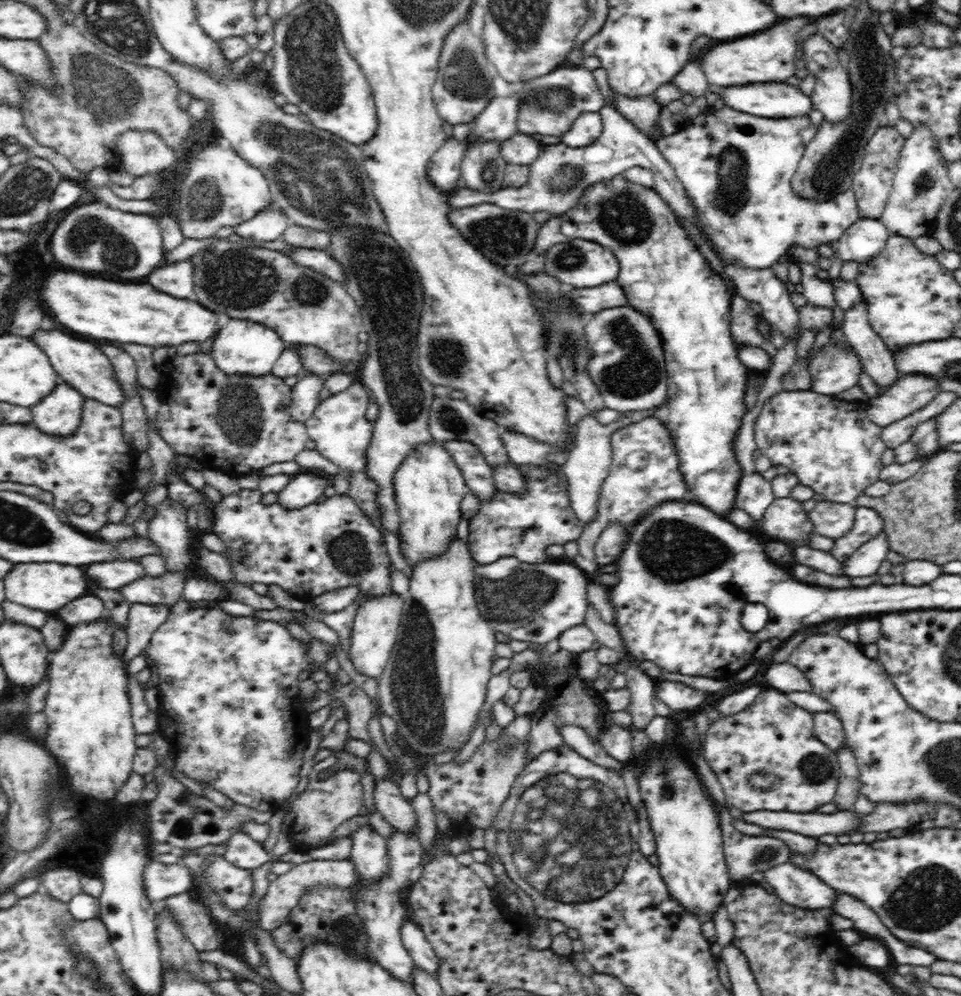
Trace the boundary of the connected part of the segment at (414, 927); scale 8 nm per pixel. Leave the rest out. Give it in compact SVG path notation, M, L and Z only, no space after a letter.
M411 919L402 922L400 936L415 966L422 971L426 971L426 973L430 973L432 977L438 980L437 973L441 966L441 960L437 957L435 950L431 947L418 923Z

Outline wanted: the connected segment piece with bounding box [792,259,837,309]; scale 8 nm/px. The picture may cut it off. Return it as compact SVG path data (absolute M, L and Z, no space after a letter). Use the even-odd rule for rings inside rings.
M793 260L800 271L802 271L801 284L804 287L802 295L806 298L809 304L834 308L837 305L834 296L834 288L831 281L824 281L818 278L816 271L817 267L807 262L799 262L799 260Z

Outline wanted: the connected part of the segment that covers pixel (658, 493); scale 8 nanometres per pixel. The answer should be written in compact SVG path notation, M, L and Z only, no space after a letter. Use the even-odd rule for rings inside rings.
M654 416L645 417L612 433L611 465L600 493L598 516L596 520L585 524L583 532L576 540L580 551L571 561L590 577L588 592L594 592L596 596L600 596L606 588L604 580L597 574L599 565L595 556L595 547L602 532L613 523L622 527L632 526L650 508L664 501L680 502L684 494L688 494L688 487L679 469L679 458L672 435L663 422Z

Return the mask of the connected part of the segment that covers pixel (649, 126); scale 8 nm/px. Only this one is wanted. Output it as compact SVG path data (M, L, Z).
M613 92L615 108L620 111L638 129L649 136L650 140L660 140L660 125L658 120L665 110L656 102L653 94L628 98L623 94Z

